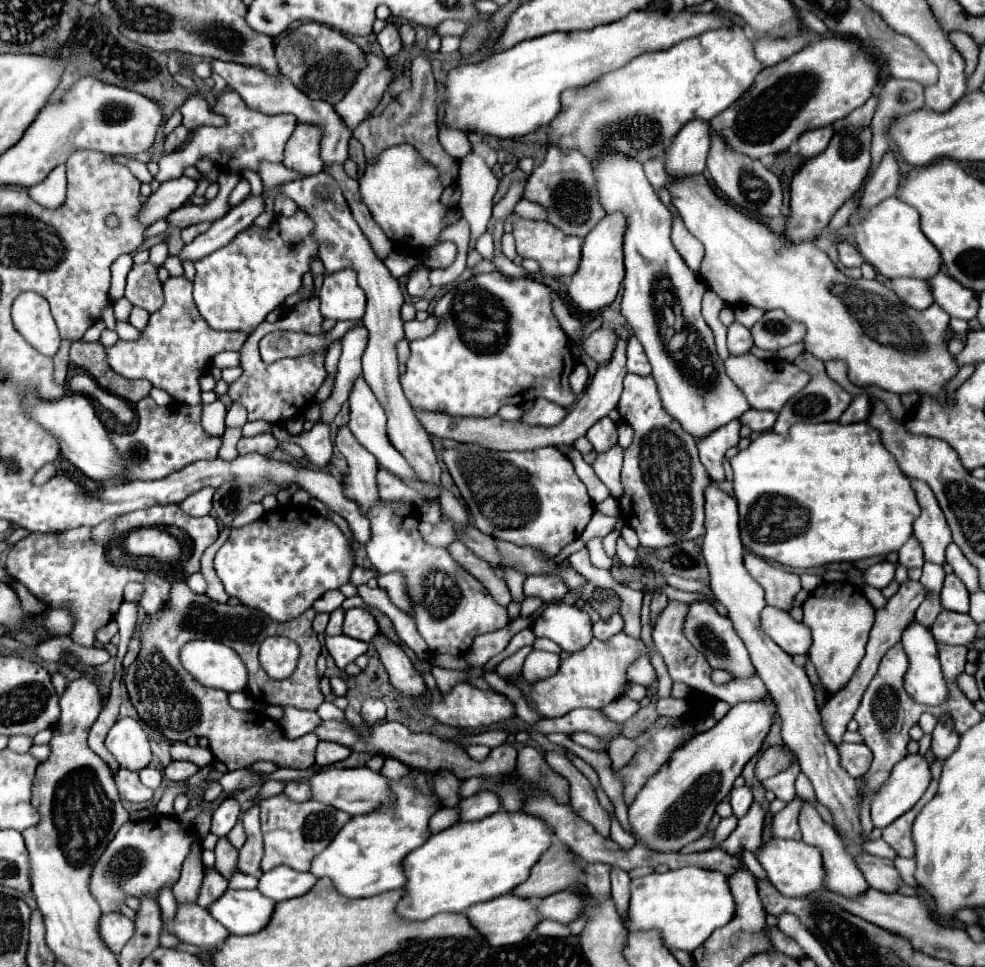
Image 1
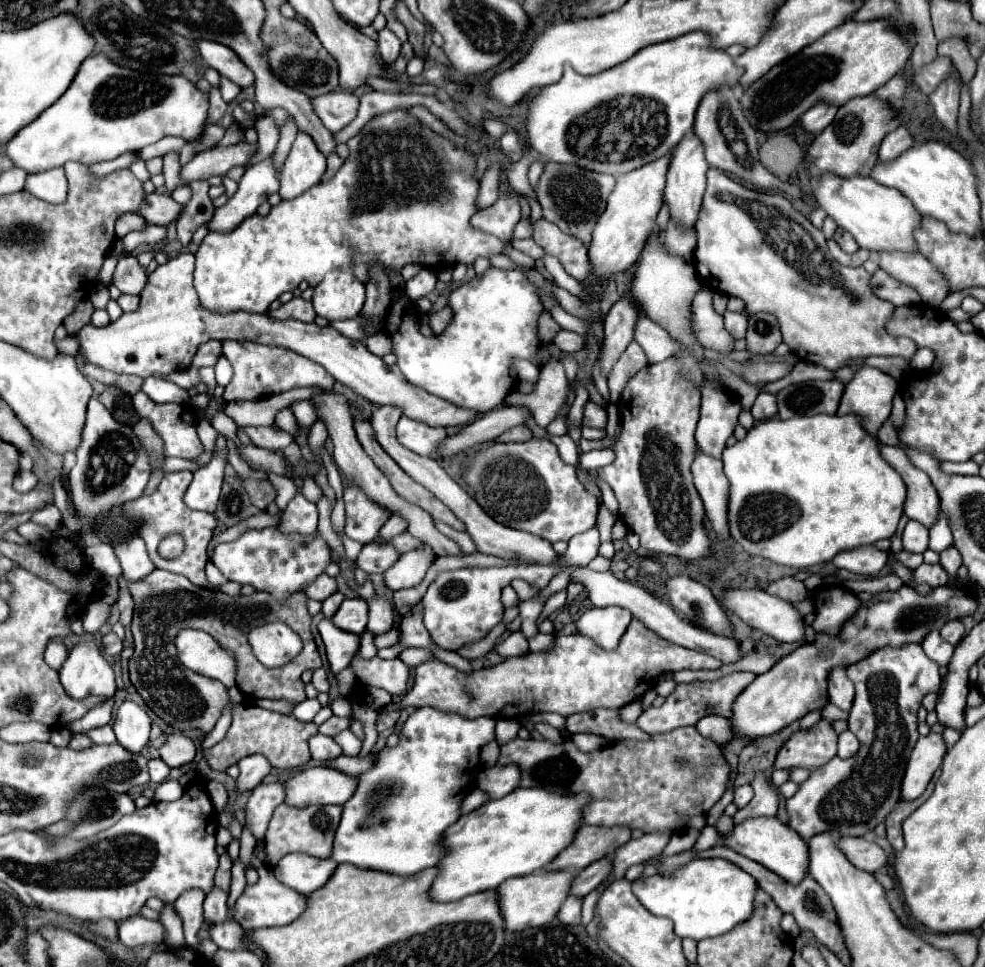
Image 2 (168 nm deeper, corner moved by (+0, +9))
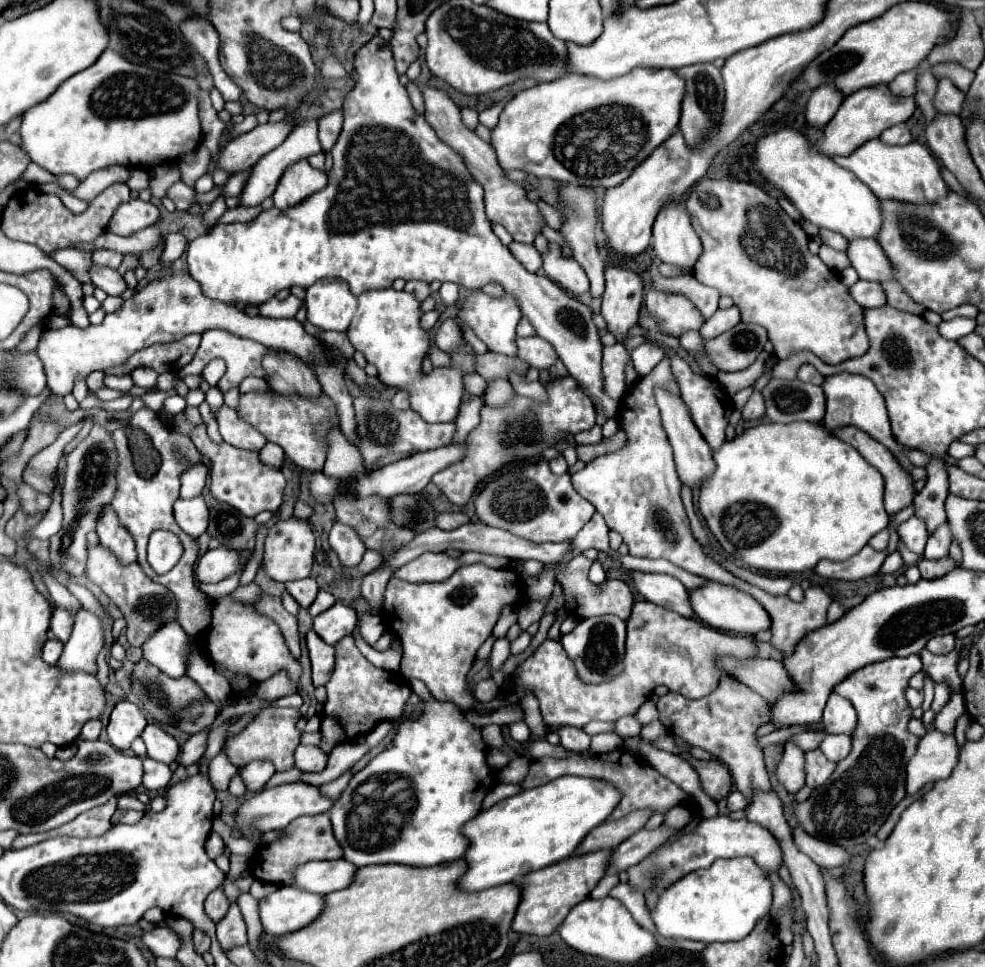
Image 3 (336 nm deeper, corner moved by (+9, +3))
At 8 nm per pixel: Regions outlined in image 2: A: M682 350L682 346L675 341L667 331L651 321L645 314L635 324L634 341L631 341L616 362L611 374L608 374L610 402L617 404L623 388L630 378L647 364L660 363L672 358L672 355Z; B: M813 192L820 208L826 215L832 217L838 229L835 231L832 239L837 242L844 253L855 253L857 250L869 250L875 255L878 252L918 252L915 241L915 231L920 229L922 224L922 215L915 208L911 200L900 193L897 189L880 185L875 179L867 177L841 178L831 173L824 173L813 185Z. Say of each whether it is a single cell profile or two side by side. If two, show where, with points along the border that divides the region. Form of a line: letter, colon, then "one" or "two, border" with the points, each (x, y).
A: two, border (634, 341), (646, 354), (648, 363)
B: two, border (839, 228), (846, 230), (859, 248)

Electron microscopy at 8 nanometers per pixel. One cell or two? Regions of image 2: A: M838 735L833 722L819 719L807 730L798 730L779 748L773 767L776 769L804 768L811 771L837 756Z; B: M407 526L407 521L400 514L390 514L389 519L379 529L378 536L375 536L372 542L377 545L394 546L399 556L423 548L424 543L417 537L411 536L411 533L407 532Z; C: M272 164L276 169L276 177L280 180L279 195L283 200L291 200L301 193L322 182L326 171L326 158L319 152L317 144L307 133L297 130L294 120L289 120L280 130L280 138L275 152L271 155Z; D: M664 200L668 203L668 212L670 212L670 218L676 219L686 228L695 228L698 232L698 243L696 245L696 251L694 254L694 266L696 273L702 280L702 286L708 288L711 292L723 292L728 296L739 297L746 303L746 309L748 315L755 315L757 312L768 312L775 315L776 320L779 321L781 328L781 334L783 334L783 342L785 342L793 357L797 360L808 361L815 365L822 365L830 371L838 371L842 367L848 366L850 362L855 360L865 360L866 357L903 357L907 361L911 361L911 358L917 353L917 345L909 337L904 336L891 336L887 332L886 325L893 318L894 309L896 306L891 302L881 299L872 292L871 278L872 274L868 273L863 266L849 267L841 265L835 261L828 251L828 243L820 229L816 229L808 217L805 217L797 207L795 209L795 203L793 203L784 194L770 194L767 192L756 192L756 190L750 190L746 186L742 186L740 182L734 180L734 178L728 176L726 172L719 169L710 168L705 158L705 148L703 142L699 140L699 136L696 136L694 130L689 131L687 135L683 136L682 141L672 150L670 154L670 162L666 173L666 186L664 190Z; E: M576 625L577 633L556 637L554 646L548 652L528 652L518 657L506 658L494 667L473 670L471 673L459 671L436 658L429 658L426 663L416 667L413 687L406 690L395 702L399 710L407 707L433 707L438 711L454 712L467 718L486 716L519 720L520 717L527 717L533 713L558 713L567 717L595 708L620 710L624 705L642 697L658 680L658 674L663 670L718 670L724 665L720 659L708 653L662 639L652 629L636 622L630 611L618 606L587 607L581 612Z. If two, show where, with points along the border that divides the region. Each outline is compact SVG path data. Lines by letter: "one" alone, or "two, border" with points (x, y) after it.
A: one
B: two, border (406, 530), (389, 538), (384, 538), (379, 534)
C: two, border (298, 131), (283, 161), (279, 179)
D: two, border (710, 168), (705, 173), (705, 190), (701, 197), (694, 227)
E: two, border (633, 619), (626, 626), (617, 644), (611, 649), (602, 648), (588, 636), (577, 632)

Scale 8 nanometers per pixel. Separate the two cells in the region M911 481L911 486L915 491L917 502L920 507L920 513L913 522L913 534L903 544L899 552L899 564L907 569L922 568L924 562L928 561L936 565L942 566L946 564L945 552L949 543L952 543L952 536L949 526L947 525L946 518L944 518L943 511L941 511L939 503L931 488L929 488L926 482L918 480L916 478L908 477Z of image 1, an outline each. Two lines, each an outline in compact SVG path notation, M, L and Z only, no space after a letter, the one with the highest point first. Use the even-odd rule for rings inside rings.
M908 477L915 491L920 513L913 522L913 534L924 551L925 560L936 565L946 564L945 552L952 536L943 511L926 482Z
M911 535L898 552L898 563L907 567L907 569L922 568L924 562L926 562L923 548L915 536Z

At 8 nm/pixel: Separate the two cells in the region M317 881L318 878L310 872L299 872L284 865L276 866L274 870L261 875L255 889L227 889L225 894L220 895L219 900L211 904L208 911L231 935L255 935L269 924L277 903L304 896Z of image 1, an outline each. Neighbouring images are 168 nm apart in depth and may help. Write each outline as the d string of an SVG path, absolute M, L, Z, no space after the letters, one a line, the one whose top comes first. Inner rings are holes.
M281 865L262 874L257 889L267 898L281 903L290 898L304 896L317 881L318 878L310 872L299 872Z
M227 889L208 911L231 935L257 934L271 921L275 900L255 889Z

